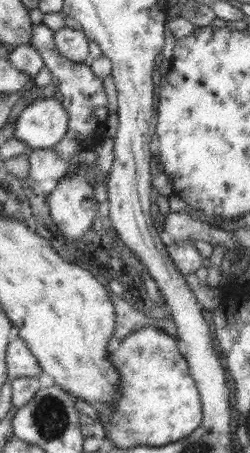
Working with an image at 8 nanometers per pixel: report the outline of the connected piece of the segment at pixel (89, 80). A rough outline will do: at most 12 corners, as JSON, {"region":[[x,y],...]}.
{"region":[[31,24],[29,45],[59,81],[68,130],[53,150],[81,174],[77,151],[106,134],[103,80],[55,47],[55,32]]}

